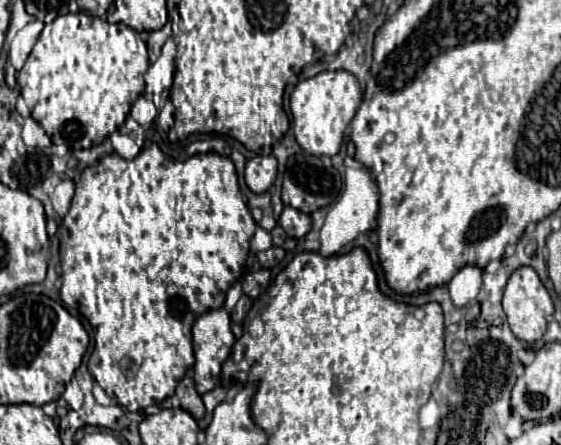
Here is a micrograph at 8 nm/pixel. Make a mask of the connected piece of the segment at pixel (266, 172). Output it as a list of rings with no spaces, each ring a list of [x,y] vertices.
[[[257,155],[247,161],[245,181],[253,193],[265,193],[275,183],[277,159],[273,155]]]

